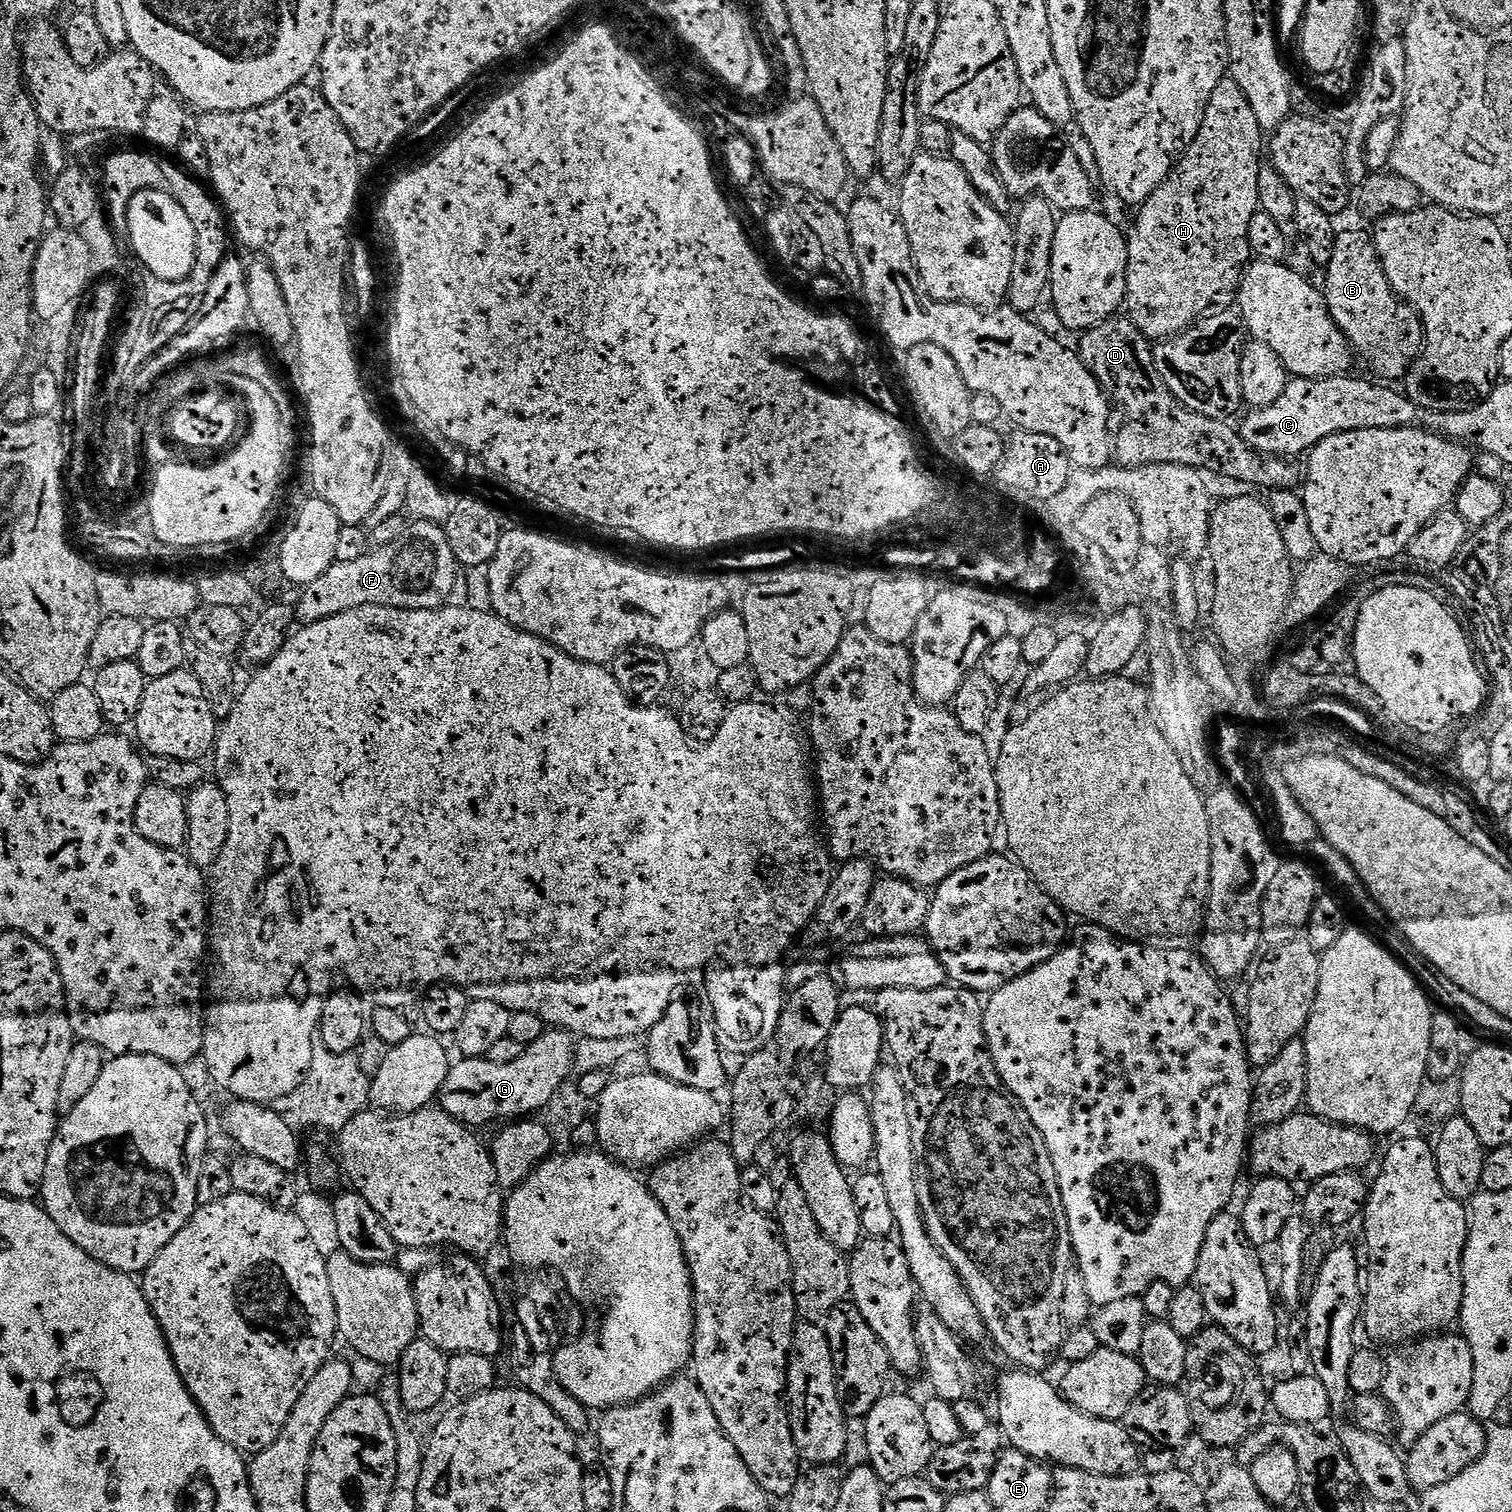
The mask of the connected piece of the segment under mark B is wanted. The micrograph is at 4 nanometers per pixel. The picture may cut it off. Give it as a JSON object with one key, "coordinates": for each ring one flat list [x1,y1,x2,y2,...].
{"coordinates":[[1341,231,1334,252,1323,273,1322,291,1330,318,1342,330,1348,345,1381,376,1384,382,1403,381,1413,364,1419,361,1424,346,1424,327,1416,311,1392,293,1393,283,1386,266,1380,262,1376,241,1364,232]]}

